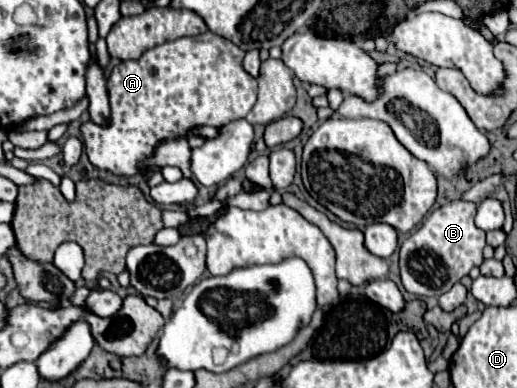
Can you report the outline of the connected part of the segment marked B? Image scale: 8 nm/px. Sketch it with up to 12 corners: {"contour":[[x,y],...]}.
{"contour":[[452,201],[400,245],[406,291],[440,297],[482,265],[476,205]]}

